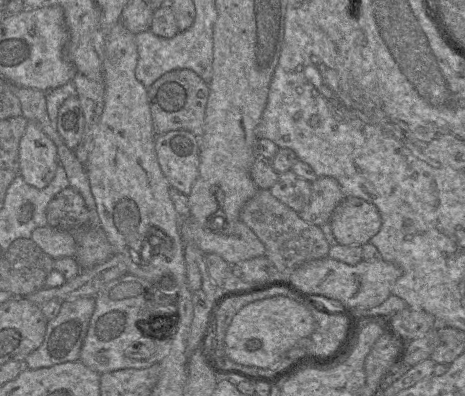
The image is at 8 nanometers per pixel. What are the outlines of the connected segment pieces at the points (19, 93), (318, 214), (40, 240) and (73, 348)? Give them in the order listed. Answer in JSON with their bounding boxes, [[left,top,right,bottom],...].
[[13,85,64,145],[299,177,345,226],[31,225,76,260],[25,297,95,369]]

